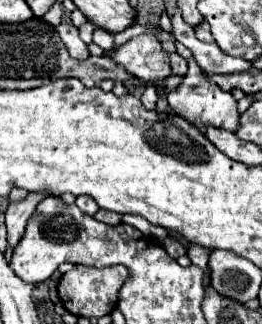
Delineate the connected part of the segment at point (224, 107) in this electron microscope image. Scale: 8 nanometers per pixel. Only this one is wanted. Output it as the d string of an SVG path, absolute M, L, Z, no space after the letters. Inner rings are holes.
M190 57L188 59L188 73L182 79L180 87L176 87L170 95L168 95L168 105L170 109L180 115L182 119L186 119L190 125L194 125L200 133L204 133L206 127L218 127L218 129L226 129L226 131L236 131L238 123L240 123L240 113L238 113L238 105L236 99L232 97L232 93L222 91L216 83L208 81L202 71L200 65Z

